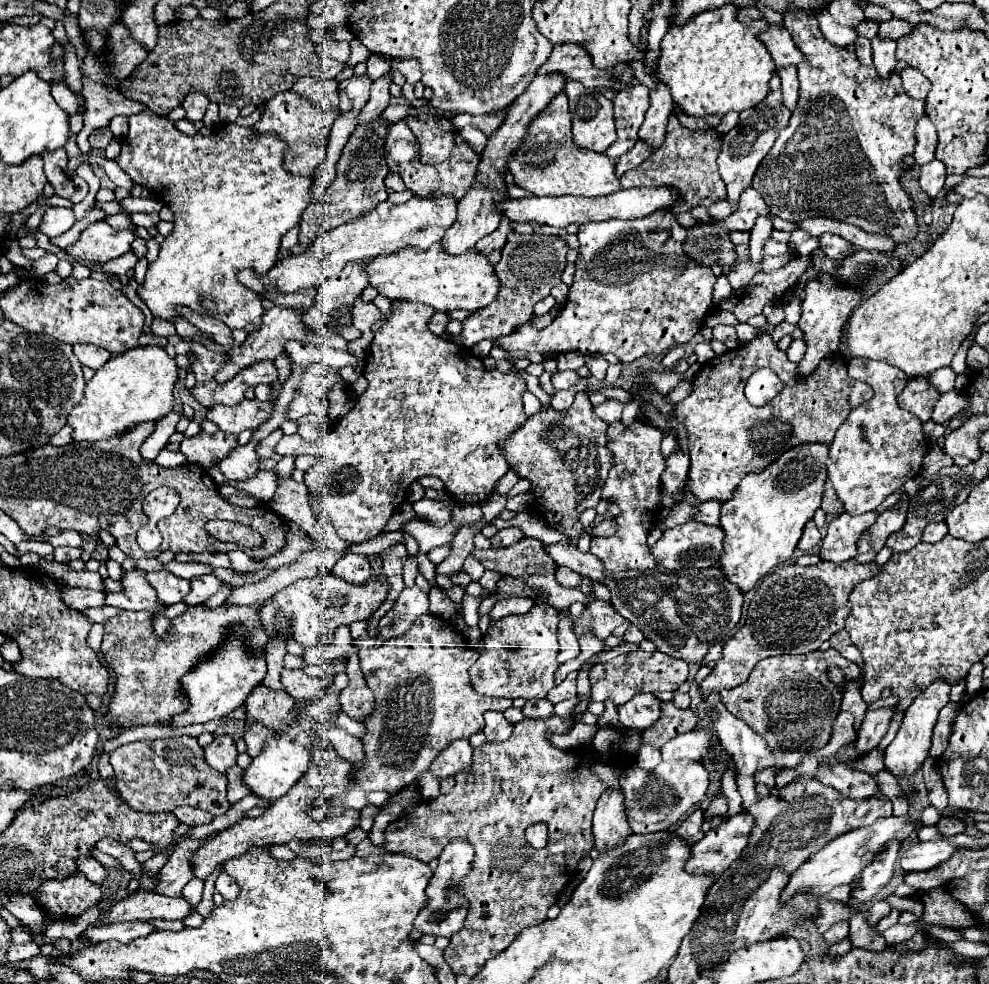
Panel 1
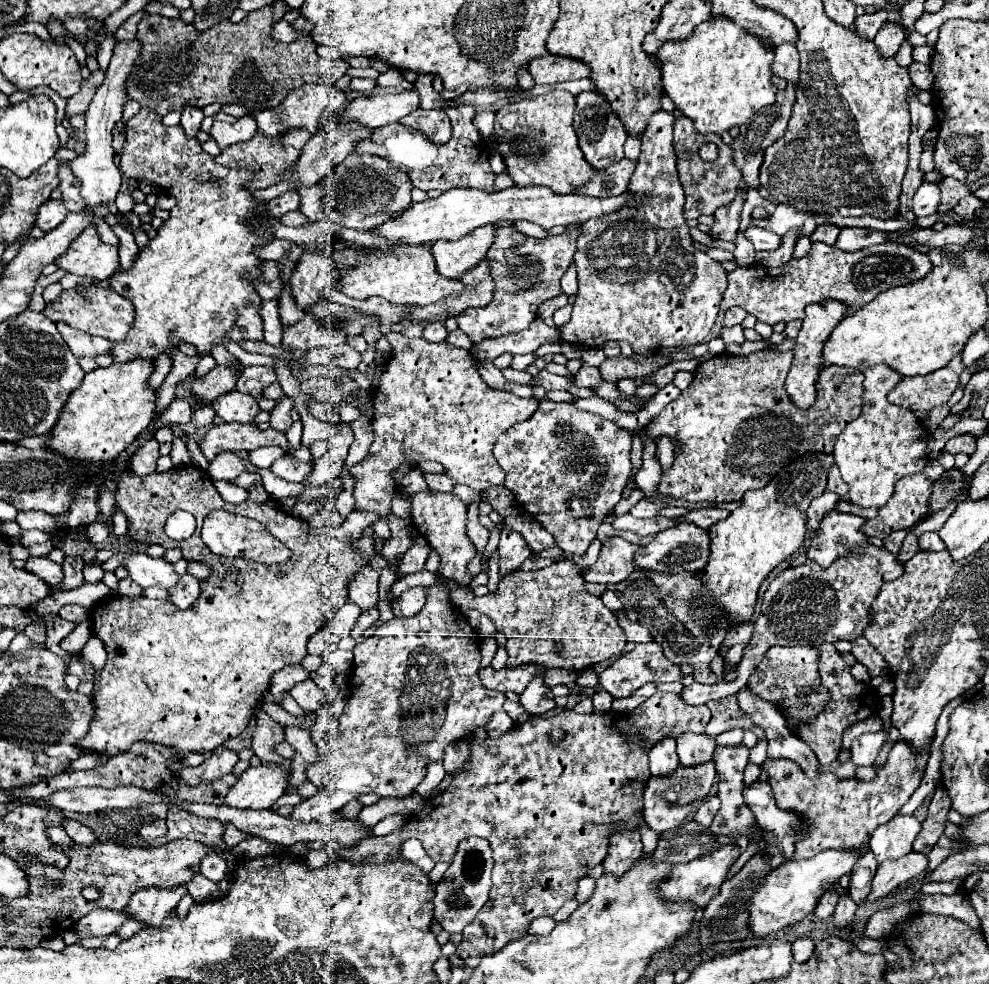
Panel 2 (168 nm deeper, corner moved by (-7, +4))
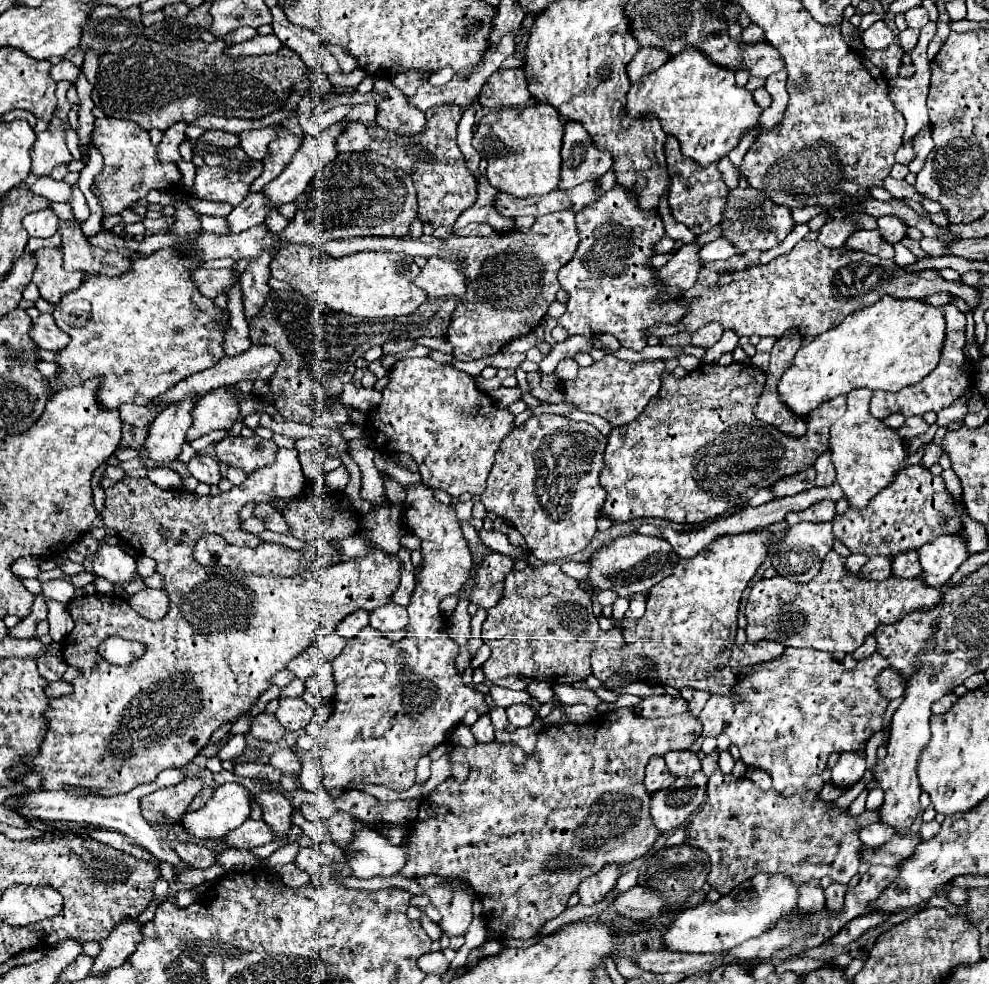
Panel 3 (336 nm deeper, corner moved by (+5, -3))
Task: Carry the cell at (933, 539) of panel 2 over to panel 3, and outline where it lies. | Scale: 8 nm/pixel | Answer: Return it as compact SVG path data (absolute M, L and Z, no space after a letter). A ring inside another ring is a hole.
M909 551L893 557L893 577L915 579L919 573L921 573L921 565L917 561L917 551Z

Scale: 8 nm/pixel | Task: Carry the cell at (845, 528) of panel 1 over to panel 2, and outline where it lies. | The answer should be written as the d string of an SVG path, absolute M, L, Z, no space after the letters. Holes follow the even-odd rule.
M837 510L829 512L807 548L809 560L827 568L833 560L863 548L867 544L867 536L861 532L863 524L865 518L861 516L843 514Z

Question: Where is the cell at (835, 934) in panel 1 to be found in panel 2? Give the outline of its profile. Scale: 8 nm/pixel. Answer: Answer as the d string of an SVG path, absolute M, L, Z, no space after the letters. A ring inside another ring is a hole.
M841 896L837 908L835 908L833 916L831 916L833 924L839 926L839 928L845 928L847 924L851 924L851 920L855 916L855 910L857 910L857 904L849 896Z

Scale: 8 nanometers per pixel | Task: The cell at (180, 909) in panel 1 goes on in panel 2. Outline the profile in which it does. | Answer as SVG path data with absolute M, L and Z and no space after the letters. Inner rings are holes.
M97 908L79 920L75 924L75 930L81 936L107 936L117 932L127 920L129 920L129 912L123 912L123 910L113 912L113 910Z

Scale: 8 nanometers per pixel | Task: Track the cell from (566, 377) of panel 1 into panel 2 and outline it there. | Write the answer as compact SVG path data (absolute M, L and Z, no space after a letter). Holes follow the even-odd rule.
M543 370L539 376L535 376L533 384L543 384L547 390L567 390L571 386L571 380L567 376L549 374L547 370Z

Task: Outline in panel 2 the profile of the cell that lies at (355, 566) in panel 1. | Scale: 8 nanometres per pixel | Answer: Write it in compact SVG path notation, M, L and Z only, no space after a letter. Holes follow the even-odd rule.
M369 564L369 568L365 568L361 576L355 576L353 584L349 584L349 598L363 610L373 608L377 604L377 580L379 572Z

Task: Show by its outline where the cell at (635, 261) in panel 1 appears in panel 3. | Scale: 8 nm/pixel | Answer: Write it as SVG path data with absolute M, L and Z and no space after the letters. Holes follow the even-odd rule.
M637 175L637 183L631 191L613 187L601 197L601 201L591 203L577 213L581 243L575 257L559 271L559 283L569 293L567 311L559 319L559 325L571 335L593 337L593 333L611 333L621 347L641 351L647 345L645 329L649 325L657 321L677 323L689 311L683 297L665 305L655 301L663 289L647 261L653 257L653 245L665 235L665 229L659 215L645 213L637 207L635 193L645 189L645 183L647 181Z

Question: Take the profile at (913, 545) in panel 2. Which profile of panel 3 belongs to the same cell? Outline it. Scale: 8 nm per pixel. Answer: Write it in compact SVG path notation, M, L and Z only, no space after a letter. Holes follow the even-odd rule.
M873 557L861 567L859 575L861 575L861 579L883 581L891 575L891 559L889 557Z

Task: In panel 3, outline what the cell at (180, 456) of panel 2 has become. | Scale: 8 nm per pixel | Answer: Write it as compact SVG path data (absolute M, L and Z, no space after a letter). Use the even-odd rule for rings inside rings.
M155 467L155 469L149 469L147 477L149 477L149 481L153 481L155 485L163 487L163 491L179 489L179 487L181 487L181 477L179 477L175 471L167 469L167 467Z

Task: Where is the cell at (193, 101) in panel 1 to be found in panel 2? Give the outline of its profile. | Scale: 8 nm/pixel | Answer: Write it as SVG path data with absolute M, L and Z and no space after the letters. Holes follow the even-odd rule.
M189 106L183 110L183 116L181 116L181 126L185 128L185 134L187 136L195 136L201 128L201 122L203 122L203 110L197 108L197 106Z

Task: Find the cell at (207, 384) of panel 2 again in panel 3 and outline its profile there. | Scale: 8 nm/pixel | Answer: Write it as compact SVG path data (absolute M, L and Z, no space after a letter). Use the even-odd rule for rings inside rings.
M197 397L185 399L181 405L171 405L161 411L149 425L149 435L143 443L147 459L157 465L167 465L181 453L185 431L191 427L191 409Z

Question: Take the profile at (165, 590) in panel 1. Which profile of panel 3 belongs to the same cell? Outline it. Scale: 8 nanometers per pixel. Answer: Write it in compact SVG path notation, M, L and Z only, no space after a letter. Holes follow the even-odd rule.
M103 543L93 557L93 573L109 579L111 583L131 583L137 579L137 563L119 545Z

